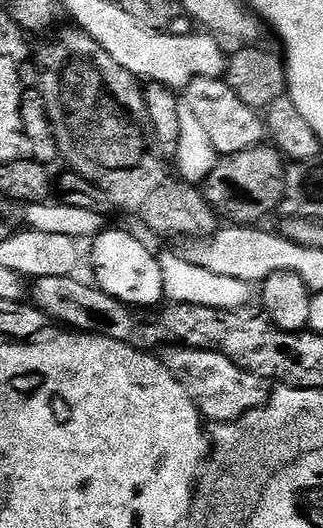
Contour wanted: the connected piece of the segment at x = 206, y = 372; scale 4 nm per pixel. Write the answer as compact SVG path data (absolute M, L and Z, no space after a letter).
M170 344L164 347L163 365L192 396L202 419L209 421L210 418L210 423L237 422L247 412L258 410L267 401L267 386L262 378L239 368L239 364L227 360L227 356L219 352Z

